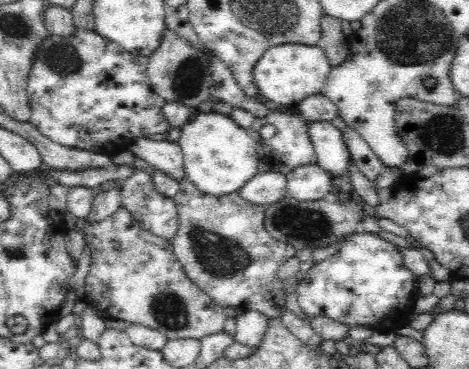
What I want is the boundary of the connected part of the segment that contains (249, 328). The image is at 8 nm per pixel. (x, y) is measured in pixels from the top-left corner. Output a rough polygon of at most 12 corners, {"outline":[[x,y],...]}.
{"outline":[[248,307],[236,318],[234,342],[256,349],[270,315]]}

